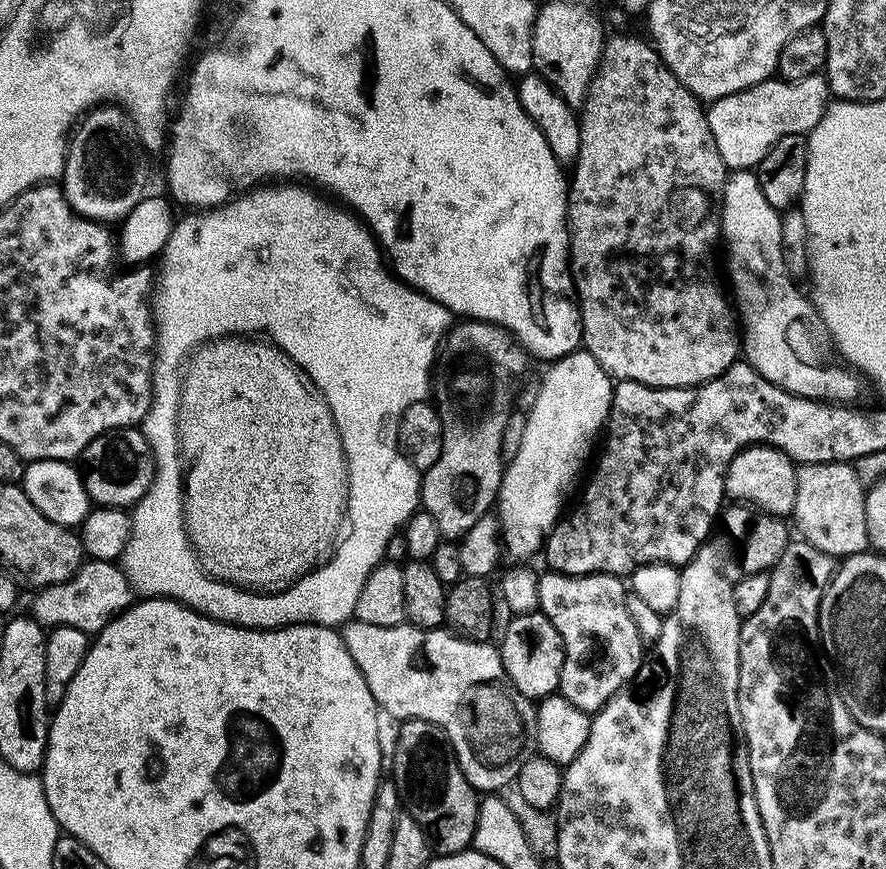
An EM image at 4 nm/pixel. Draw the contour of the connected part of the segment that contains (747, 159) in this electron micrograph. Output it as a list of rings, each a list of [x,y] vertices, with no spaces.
[[[817,74],[801,80],[773,78],[741,92],[723,96],[707,105],[710,134],[718,142],[718,154],[729,170],[752,170],[768,148],[790,134],[805,135],[818,126],[830,103],[827,79]]]

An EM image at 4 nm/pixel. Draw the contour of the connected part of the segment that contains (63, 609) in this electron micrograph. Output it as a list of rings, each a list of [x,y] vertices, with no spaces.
[[[89,559],[81,564],[74,578],[49,588],[41,588],[33,596],[36,597],[32,600],[31,615],[45,629],[74,626],[83,632],[95,634],[133,603],[134,589],[128,583],[128,573],[119,563]]]

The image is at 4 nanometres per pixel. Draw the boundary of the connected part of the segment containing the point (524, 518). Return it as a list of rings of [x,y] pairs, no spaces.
[[[577,350],[569,356],[561,356],[551,365],[552,368],[540,380],[540,389],[536,392],[536,401],[528,412],[528,421],[520,432],[520,445],[516,448],[512,460],[507,461],[504,477],[500,483],[498,497],[498,519],[506,552],[516,560],[528,560],[539,553],[553,528],[560,523],[568,500],[568,491],[576,484],[576,475],[584,468],[588,455],[592,452],[592,443],[597,443],[608,423],[608,411],[612,405],[612,377],[594,362],[589,352]]]

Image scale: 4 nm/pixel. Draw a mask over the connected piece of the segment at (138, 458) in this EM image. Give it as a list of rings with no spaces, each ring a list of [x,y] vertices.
[[[139,427],[116,428],[113,432],[103,432],[90,446],[86,446],[82,457],[82,475],[93,505],[105,508],[127,509],[134,506],[146,494],[154,478],[154,458],[146,438]]]

